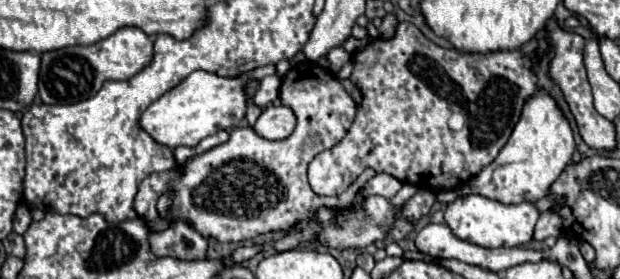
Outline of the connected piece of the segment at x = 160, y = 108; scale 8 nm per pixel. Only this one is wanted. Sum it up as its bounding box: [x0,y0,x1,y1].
[142,66,276,148]

